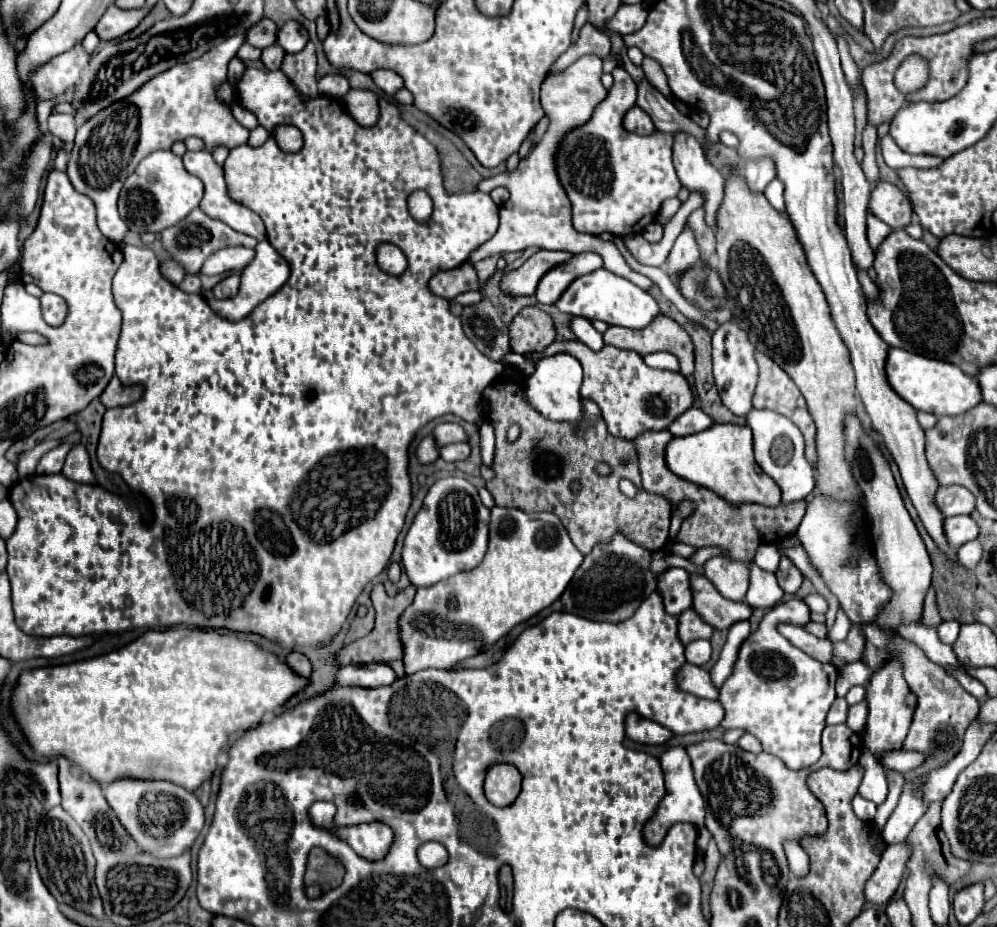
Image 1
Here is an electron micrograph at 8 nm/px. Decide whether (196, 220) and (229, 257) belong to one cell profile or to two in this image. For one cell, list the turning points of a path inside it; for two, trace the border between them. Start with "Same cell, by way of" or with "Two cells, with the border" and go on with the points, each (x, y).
Two cells, with the border (200, 272), (208, 256), (216, 252), (216, 250), (234, 246), (254, 249)

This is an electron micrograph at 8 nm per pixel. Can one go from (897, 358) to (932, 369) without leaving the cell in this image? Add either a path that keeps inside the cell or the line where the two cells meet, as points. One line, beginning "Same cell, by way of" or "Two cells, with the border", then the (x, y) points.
Same cell, by way of (915, 365)

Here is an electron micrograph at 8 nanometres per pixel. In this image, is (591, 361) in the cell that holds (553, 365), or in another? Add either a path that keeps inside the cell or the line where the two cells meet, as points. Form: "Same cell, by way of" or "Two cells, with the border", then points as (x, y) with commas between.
Two cells, with the border (536, 363), (542, 358), (559, 353), (568, 353), (575, 356), (583, 368), (583, 382), (580, 388), (581, 398)

